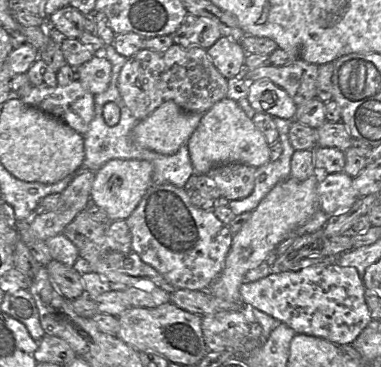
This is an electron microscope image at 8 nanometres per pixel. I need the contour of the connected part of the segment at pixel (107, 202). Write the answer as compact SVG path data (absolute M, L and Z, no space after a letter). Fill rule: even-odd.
M112 159L95 172L91 200L107 213L111 221L126 220L136 209L149 187L153 185L152 173L153 165L149 161Z

